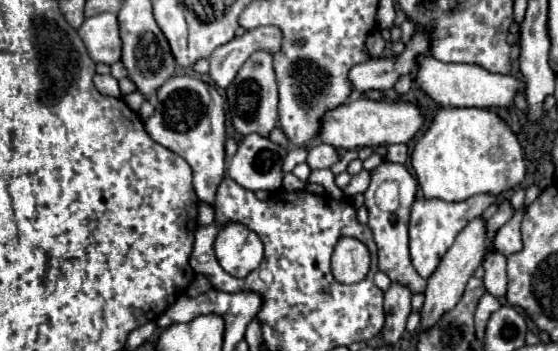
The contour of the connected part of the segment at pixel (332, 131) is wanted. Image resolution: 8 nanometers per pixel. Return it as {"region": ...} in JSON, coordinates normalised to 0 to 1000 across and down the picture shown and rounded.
{"region":[[[640,282],[597,311],[579,333],[579,407],[597,413],[604,425],[647,425],[647,419],[679,419],[679,413],[708,413],[733,407],[747,373],[762,356],[762,328],[744,288],[665,288]]]}

